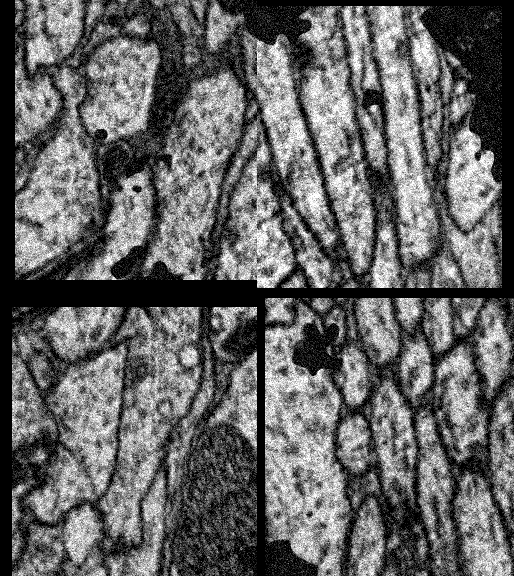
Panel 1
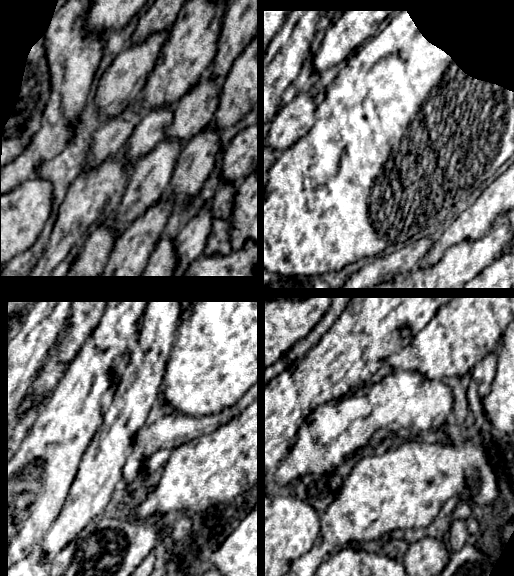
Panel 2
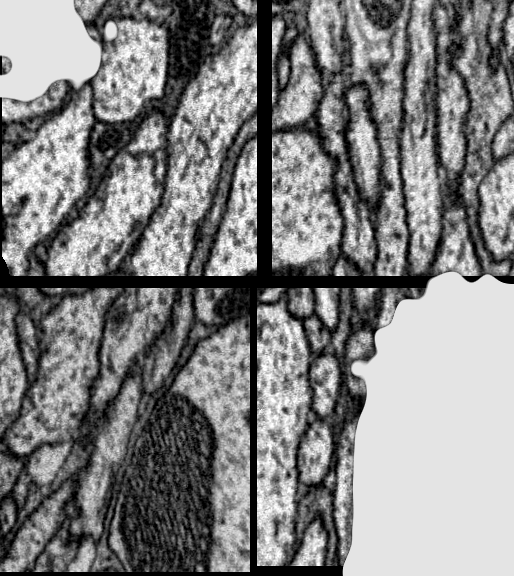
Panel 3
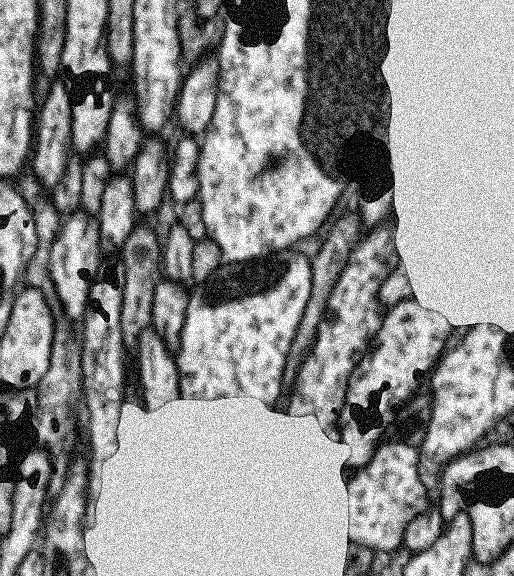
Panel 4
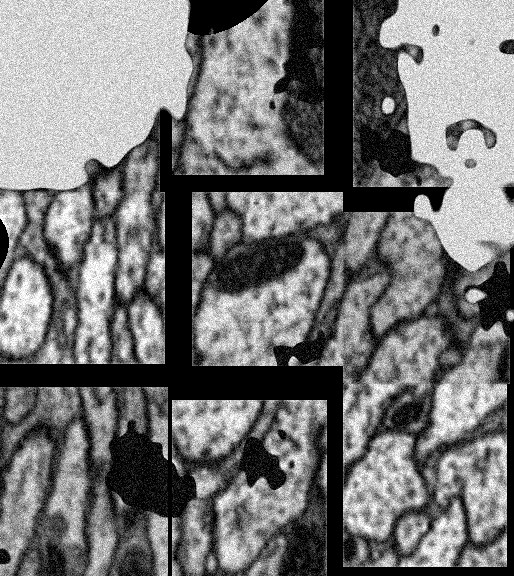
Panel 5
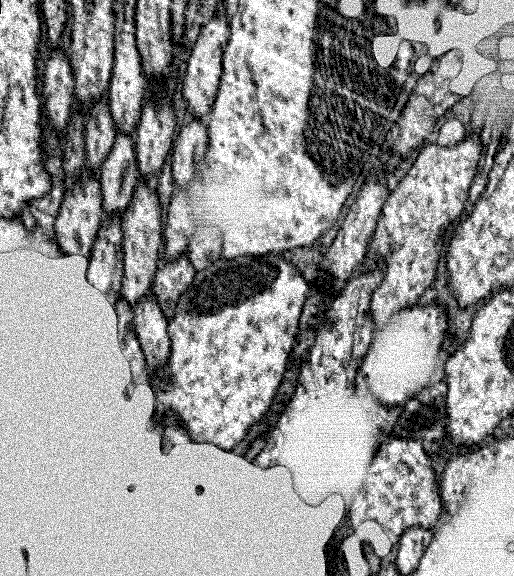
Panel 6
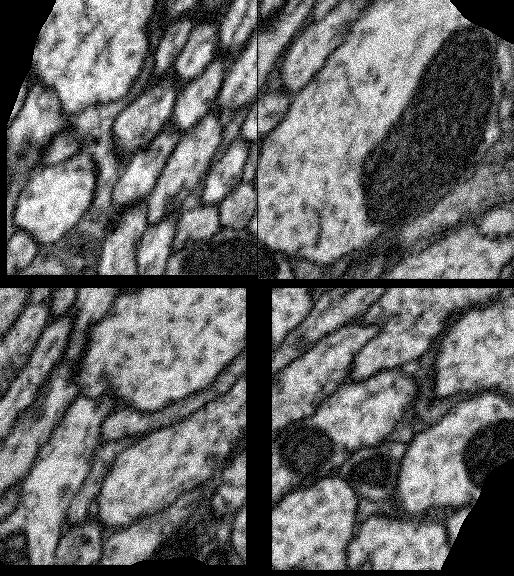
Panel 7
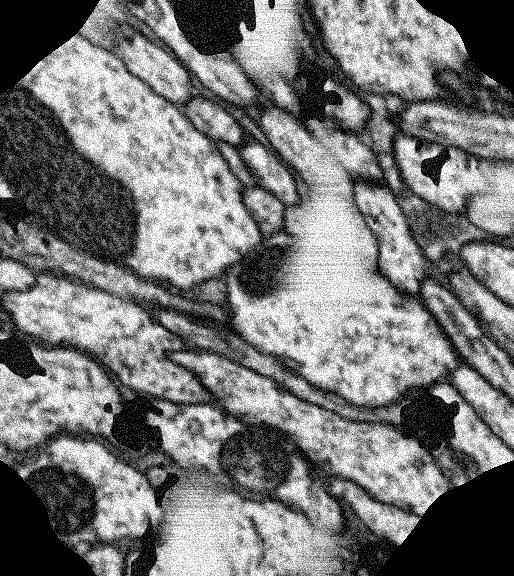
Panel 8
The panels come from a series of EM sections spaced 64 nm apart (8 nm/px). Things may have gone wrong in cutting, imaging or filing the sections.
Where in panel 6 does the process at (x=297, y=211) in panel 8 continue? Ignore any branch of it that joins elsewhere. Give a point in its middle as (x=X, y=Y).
(x=173, y=279)

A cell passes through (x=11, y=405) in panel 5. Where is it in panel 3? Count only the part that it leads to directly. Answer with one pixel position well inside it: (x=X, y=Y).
(x=508, y=138)

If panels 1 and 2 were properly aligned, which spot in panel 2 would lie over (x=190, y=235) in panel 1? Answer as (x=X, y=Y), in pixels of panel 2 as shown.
(x=300, y=383)

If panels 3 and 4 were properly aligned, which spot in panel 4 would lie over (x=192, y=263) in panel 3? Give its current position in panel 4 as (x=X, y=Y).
(x=323, y=302)

